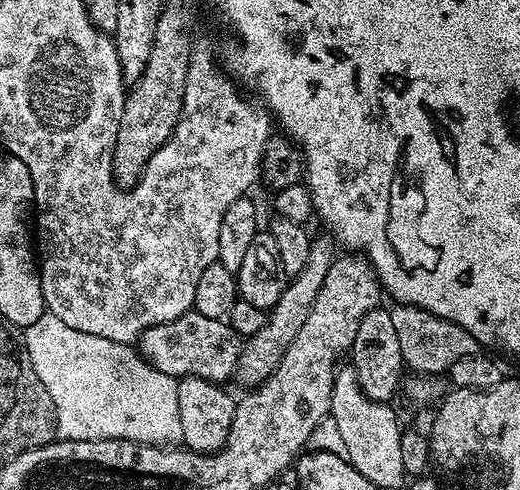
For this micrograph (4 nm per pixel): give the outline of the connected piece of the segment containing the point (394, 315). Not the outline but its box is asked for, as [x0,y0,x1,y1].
[389,303,479,374]

